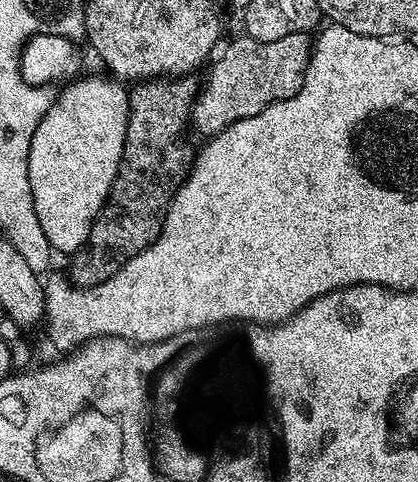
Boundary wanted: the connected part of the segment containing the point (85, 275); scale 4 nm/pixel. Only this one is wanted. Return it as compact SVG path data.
M190 77L147 79L139 82L135 91L129 92L130 116L124 137L124 153L110 190L110 197L102 206L102 214L92 225L86 244L74 252L69 260L71 263L68 278L75 287L92 287L108 281L129 259L136 257L157 241L162 223L166 220L166 211L192 166L192 151L190 155L185 141L182 140L186 127L188 131L194 97L200 90L199 84L194 84L192 80Z

